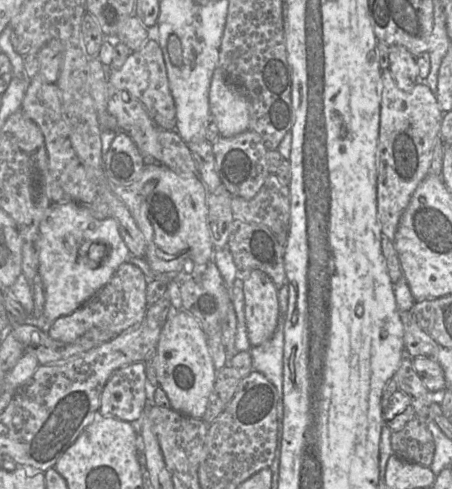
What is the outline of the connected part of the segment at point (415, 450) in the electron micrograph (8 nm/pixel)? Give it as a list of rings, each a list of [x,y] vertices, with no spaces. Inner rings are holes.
[[[415,415],[401,429],[391,434],[393,453],[403,460],[430,467],[435,451],[435,443],[426,420]]]

